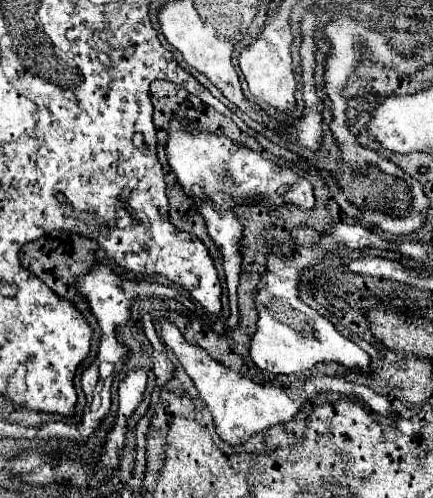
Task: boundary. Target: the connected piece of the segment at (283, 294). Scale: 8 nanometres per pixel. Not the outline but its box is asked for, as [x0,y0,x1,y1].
[250,248,372,374]

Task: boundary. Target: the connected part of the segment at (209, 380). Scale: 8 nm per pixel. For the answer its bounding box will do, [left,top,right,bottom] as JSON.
[162,322,300,446]

